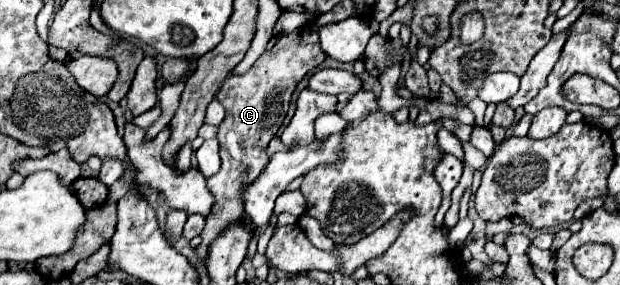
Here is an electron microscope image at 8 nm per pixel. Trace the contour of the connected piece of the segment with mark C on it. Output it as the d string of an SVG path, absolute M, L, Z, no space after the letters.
M301 27L289 35L275 35L265 52L249 69L249 73L241 77L229 75L219 89L217 99L225 107L225 119L219 125L217 133L221 145L221 169L207 179L207 189L215 197L215 209L211 209L211 217L207 217L207 225L201 231L203 241L195 249L203 265L207 257L207 245L215 241L215 237L219 237L219 233L223 233L227 225L235 225L235 221L243 219L243 189L251 185L267 167L269 157L265 153L265 147L279 131L287 115L293 89L303 79L303 75L315 69L323 59L325 53L319 47L319 37L315 29Z

